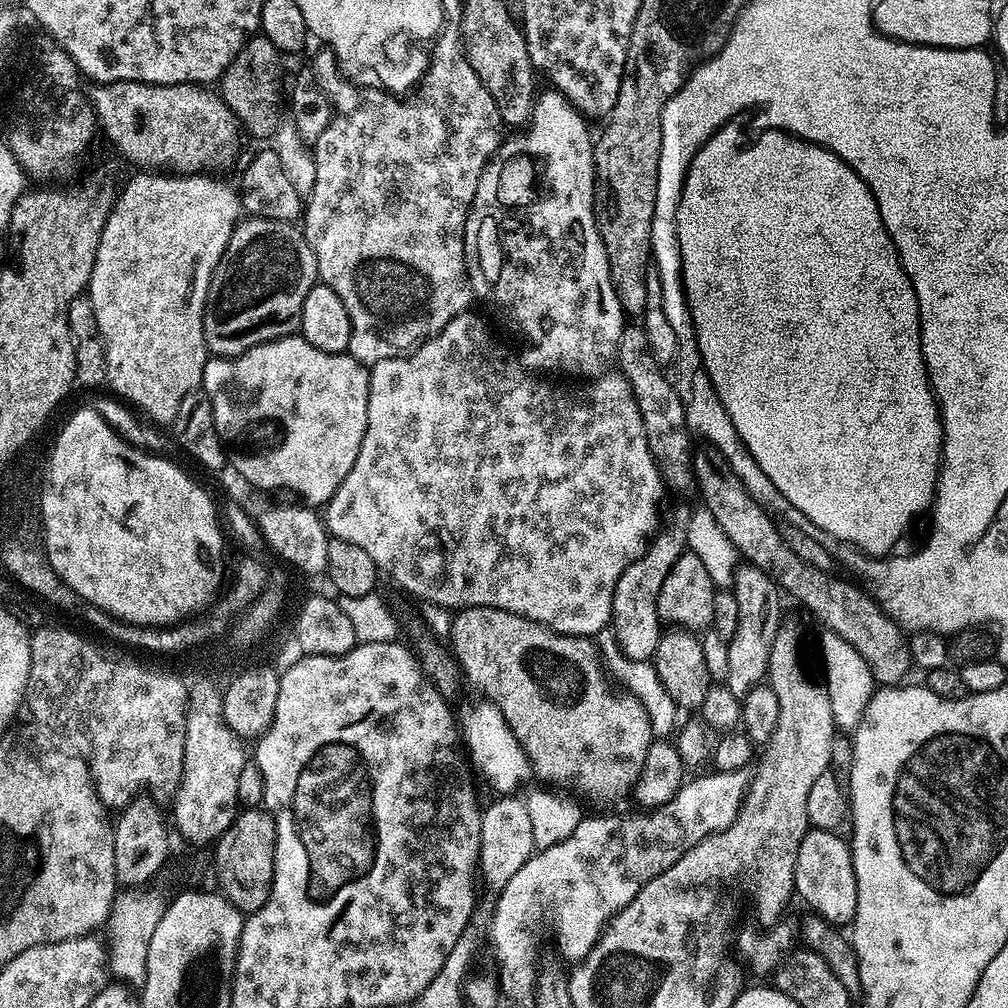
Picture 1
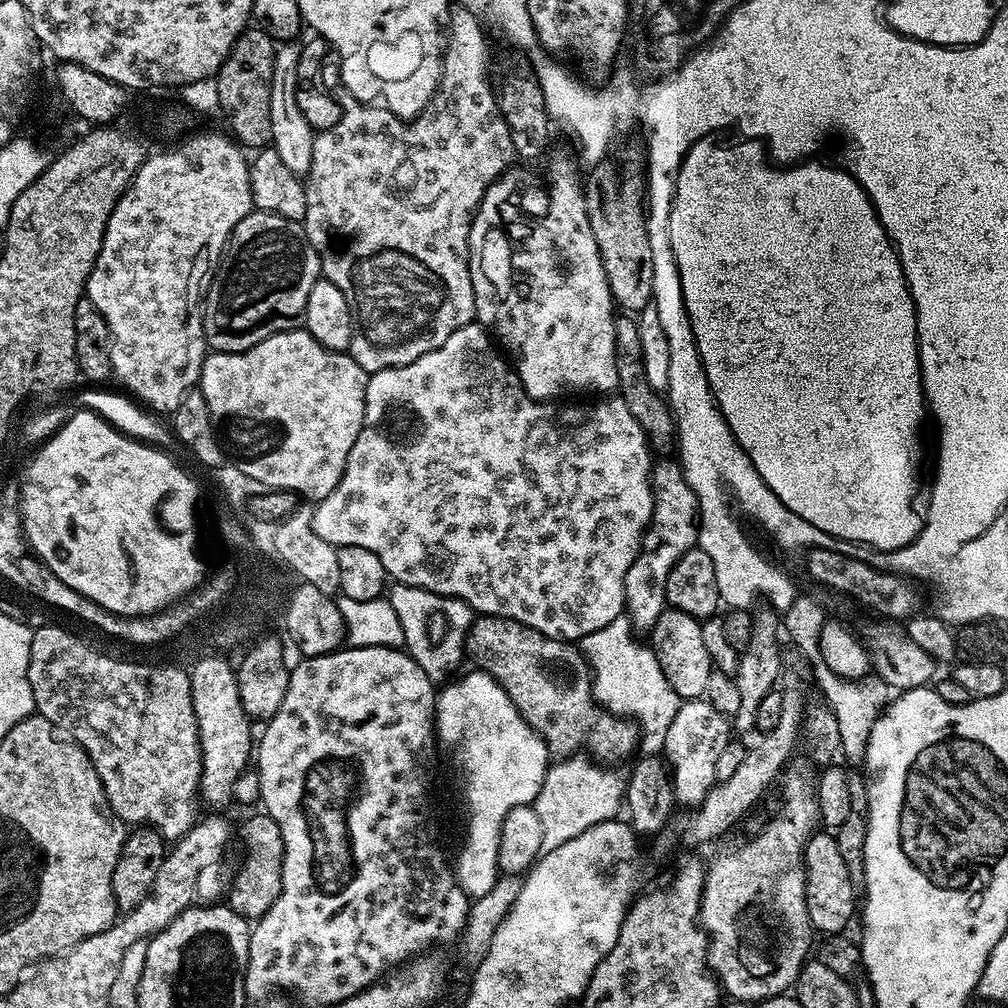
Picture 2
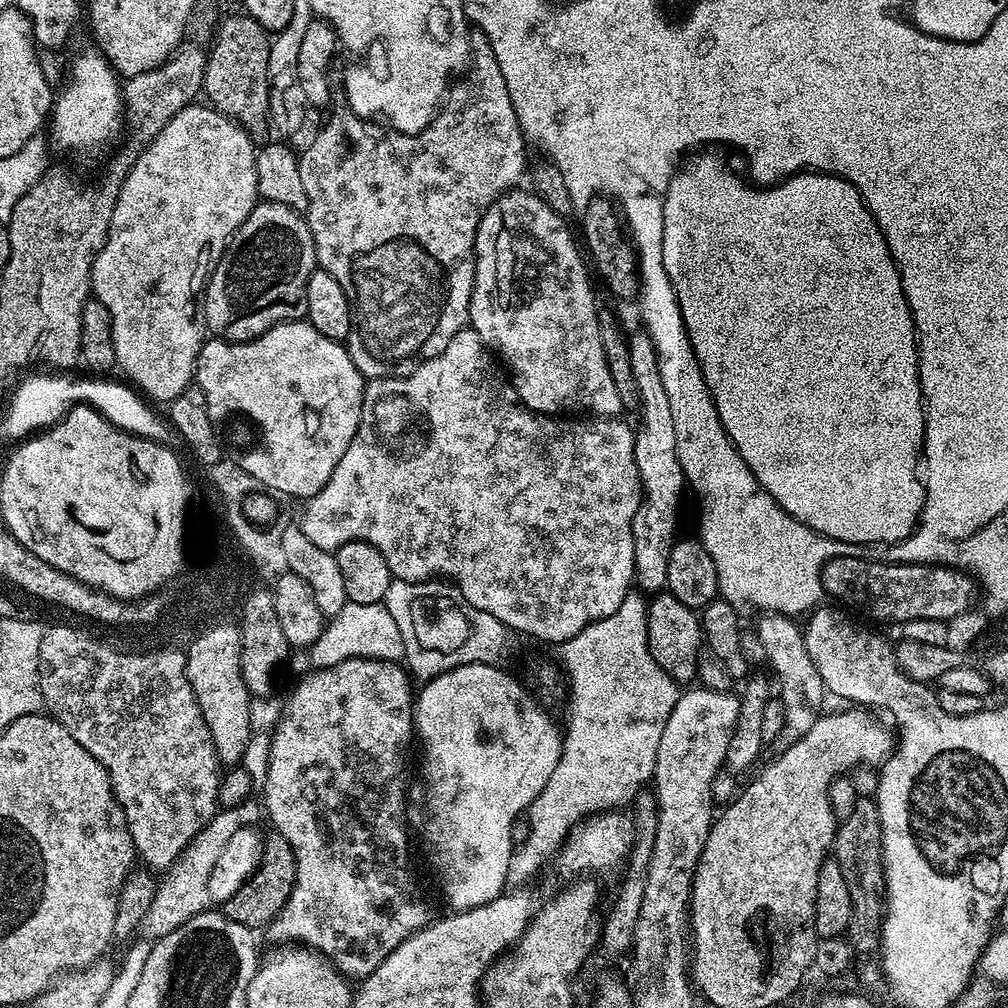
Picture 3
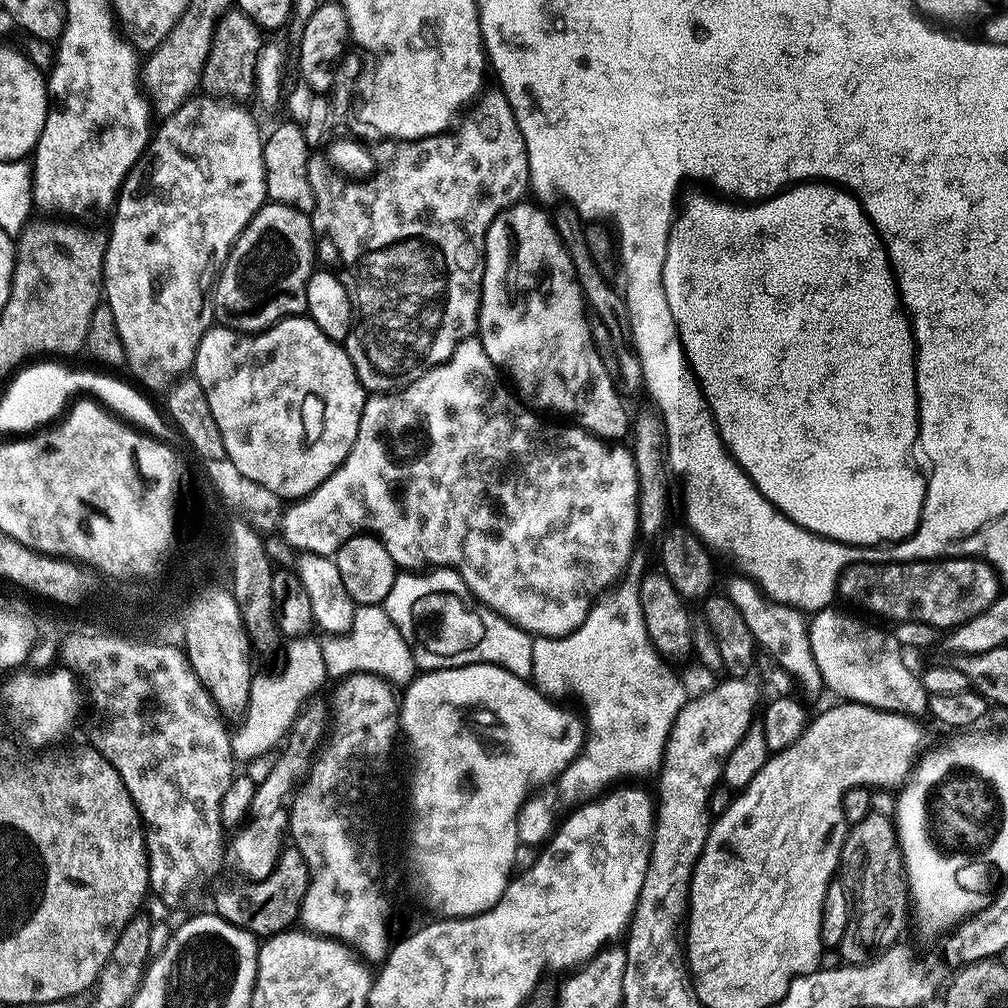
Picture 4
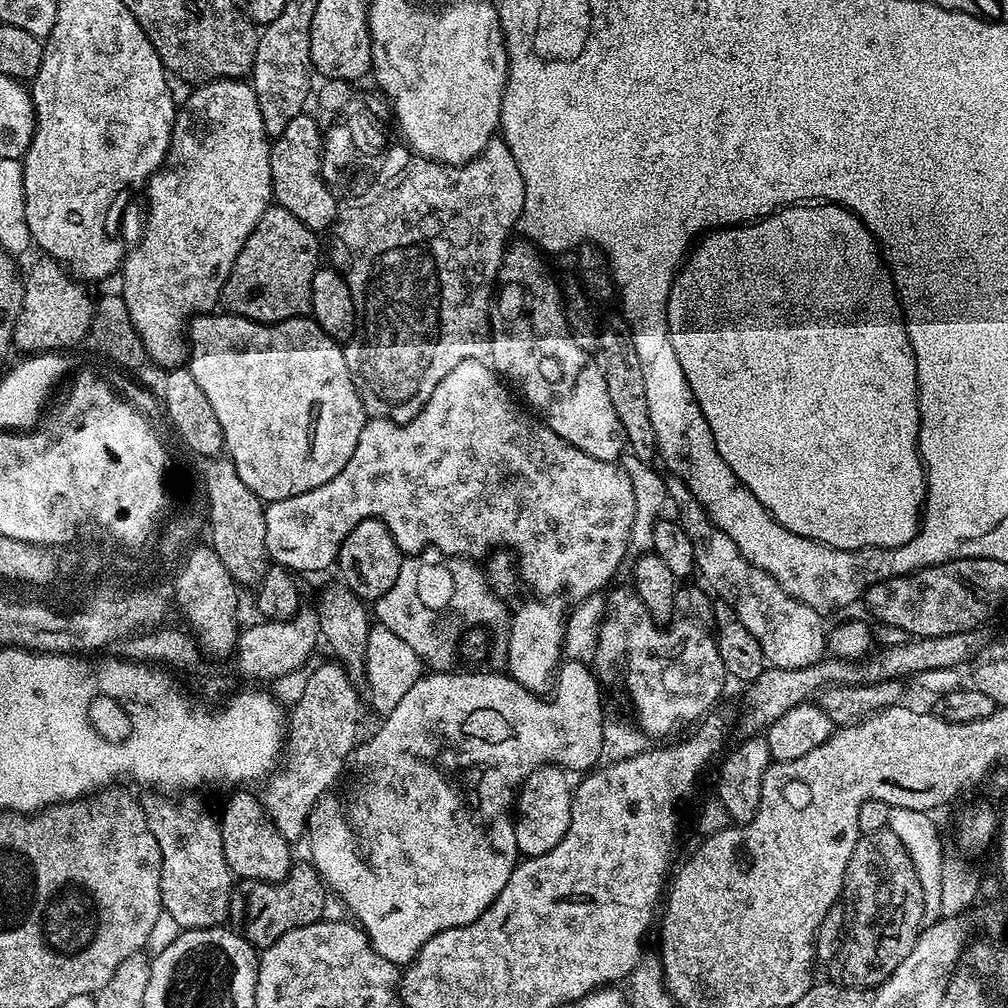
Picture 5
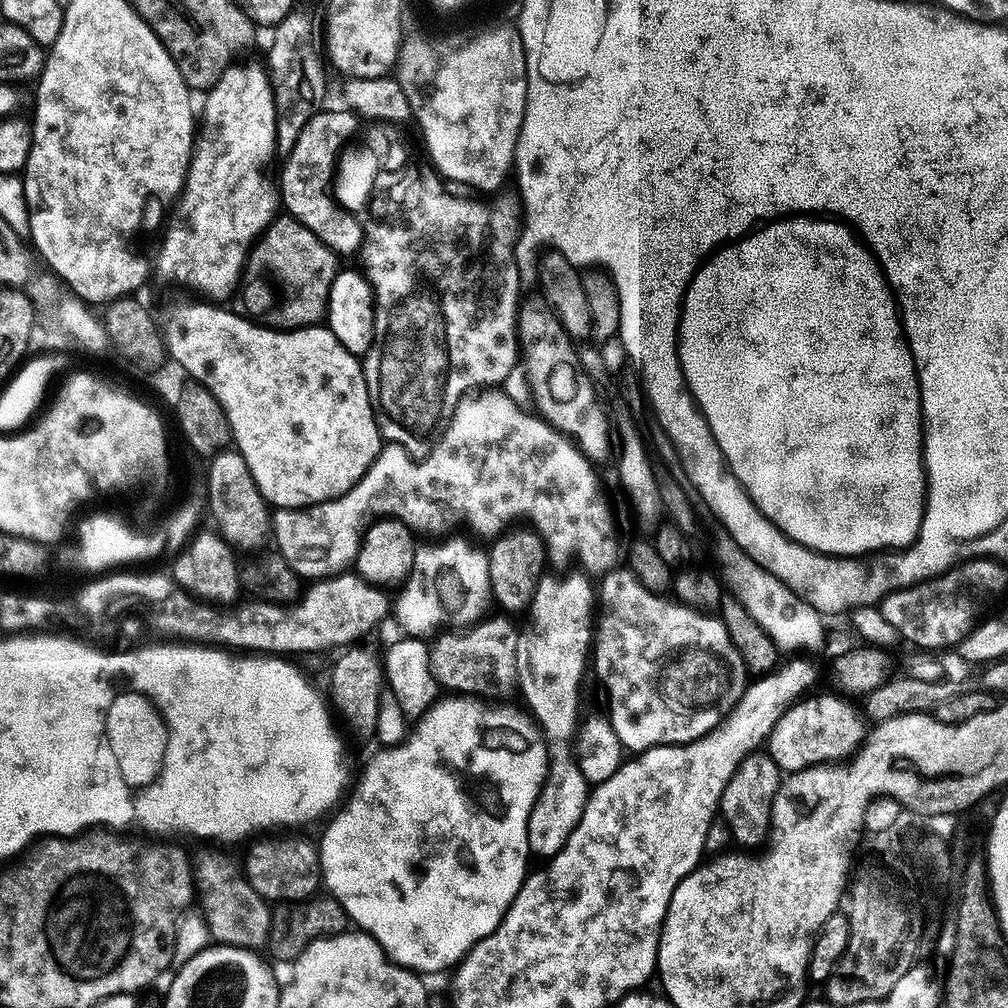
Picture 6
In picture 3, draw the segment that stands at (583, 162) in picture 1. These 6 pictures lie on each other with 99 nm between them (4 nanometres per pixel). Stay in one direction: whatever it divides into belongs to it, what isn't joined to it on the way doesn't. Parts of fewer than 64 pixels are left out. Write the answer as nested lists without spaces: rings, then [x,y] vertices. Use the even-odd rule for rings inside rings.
[[[505,194],[493,200],[480,217],[476,231],[476,273],[468,323],[484,347],[495,353],[502,364],[504,359],[503,367],[512,371],[512,387],[532,412],[619,417],[622,405],[618,390],[614,390],[614,378],[610,378],[610,366],[606,366],[606,354],[600,337],[602,316],[596,313],[596,292],[592,289],[593,277],[585,253],[577,237],[575,240],[571,230],[564,228],[566,220],[563,217],[545,215],[520,216],[519,198],[516,194]]]

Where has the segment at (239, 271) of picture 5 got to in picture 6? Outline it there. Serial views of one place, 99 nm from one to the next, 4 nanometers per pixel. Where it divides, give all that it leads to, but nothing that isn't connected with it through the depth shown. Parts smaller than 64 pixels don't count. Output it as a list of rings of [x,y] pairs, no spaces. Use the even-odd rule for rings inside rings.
[[[264,235],[251,245],[242,273],[244,308],[253,321],[277,330],[291,330],[323,321],[328,306],[328,291],[337,274],[337,253],[323,248],[259,248]]]

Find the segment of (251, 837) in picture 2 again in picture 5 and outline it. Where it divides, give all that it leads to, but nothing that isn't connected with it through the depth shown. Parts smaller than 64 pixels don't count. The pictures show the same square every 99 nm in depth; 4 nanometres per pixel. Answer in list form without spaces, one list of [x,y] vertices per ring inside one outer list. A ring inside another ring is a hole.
[[[311,862],[293,863],[290,874],[284,880],[279,880],[273,884],[267,884],[261,880],[249,883],[244,892],[244,928],[242,935],[249,944],[257,949],[263,950],[271,946],[282,934],[286,934],[295,928],[301,928],[307,924],[315,924],[317,920],[325,915],[324,912],[324,892],[326,885],[322,877],[316,873],[316,867]]]

